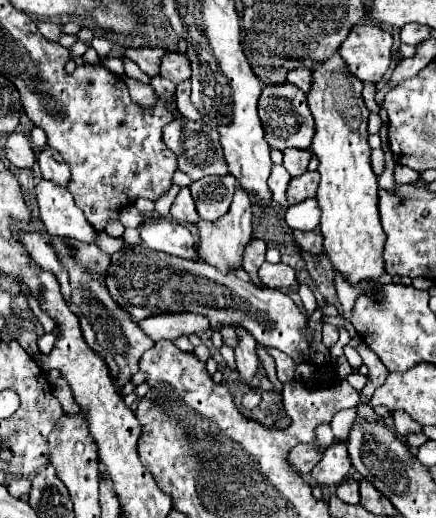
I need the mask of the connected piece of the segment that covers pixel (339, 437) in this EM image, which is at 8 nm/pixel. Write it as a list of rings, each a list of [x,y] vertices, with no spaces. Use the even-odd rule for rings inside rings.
[[[355,408],[341,410],[335,414],[330,424],[335,442],[347,440],[350,428],[357,418],[358,415]]]

